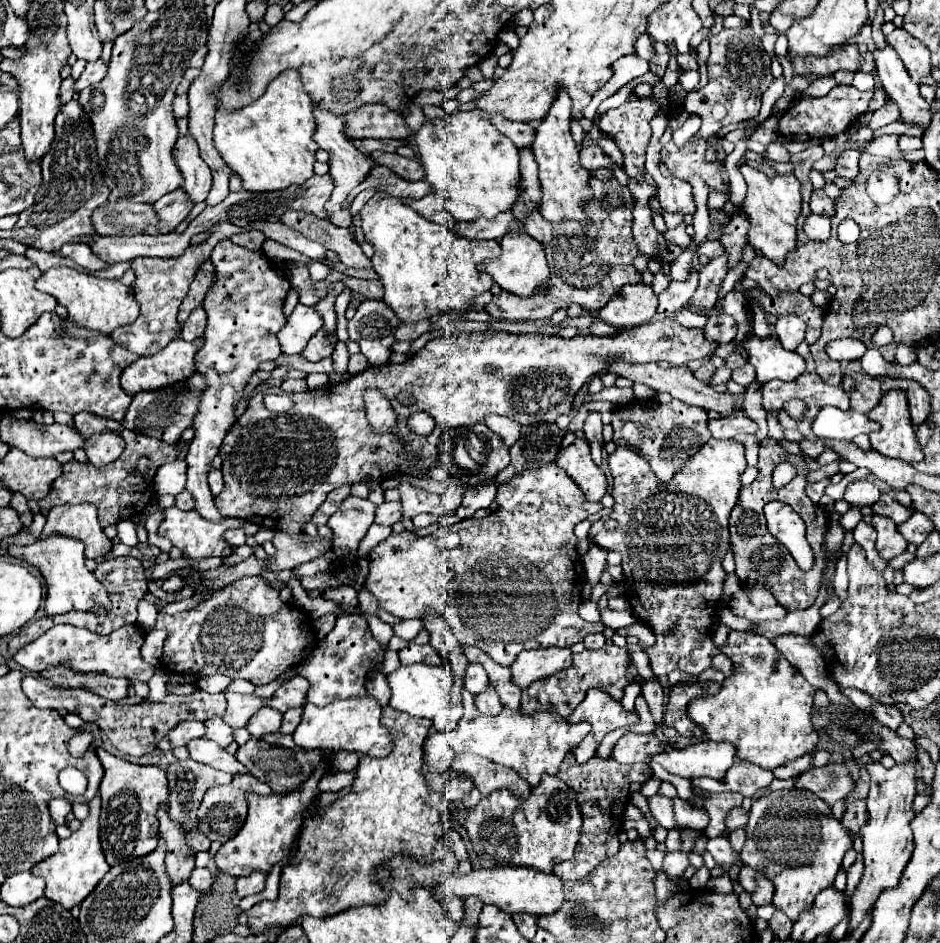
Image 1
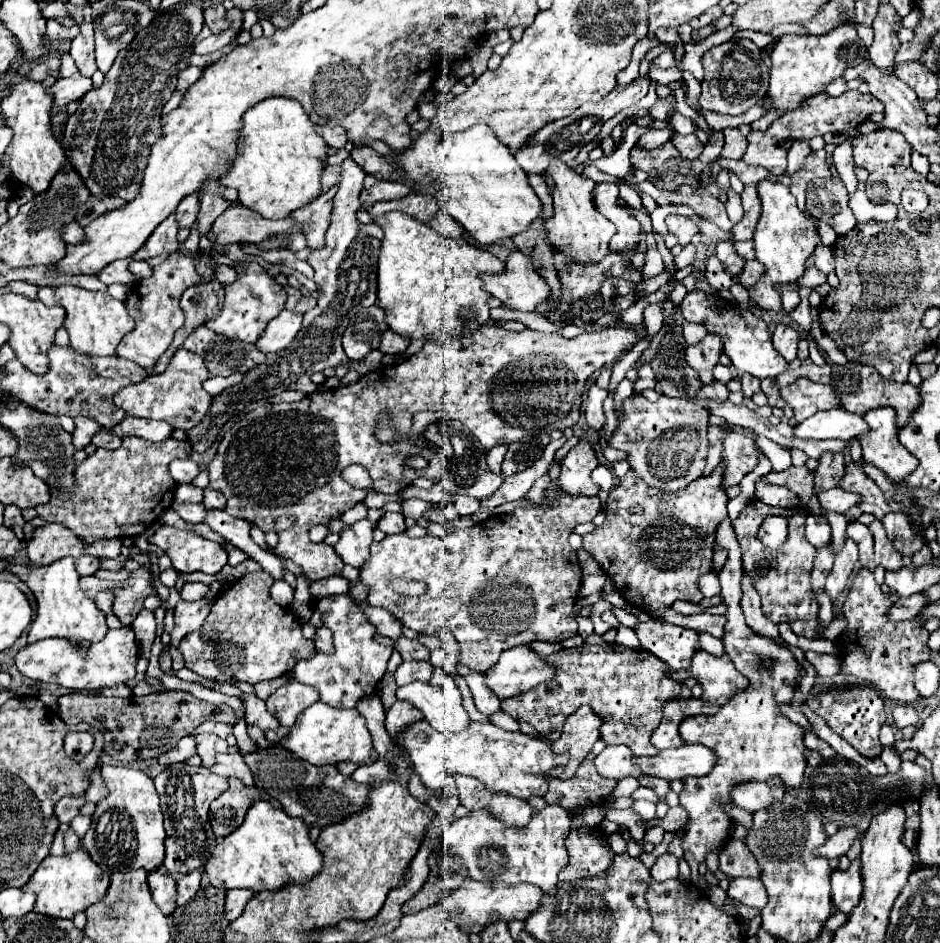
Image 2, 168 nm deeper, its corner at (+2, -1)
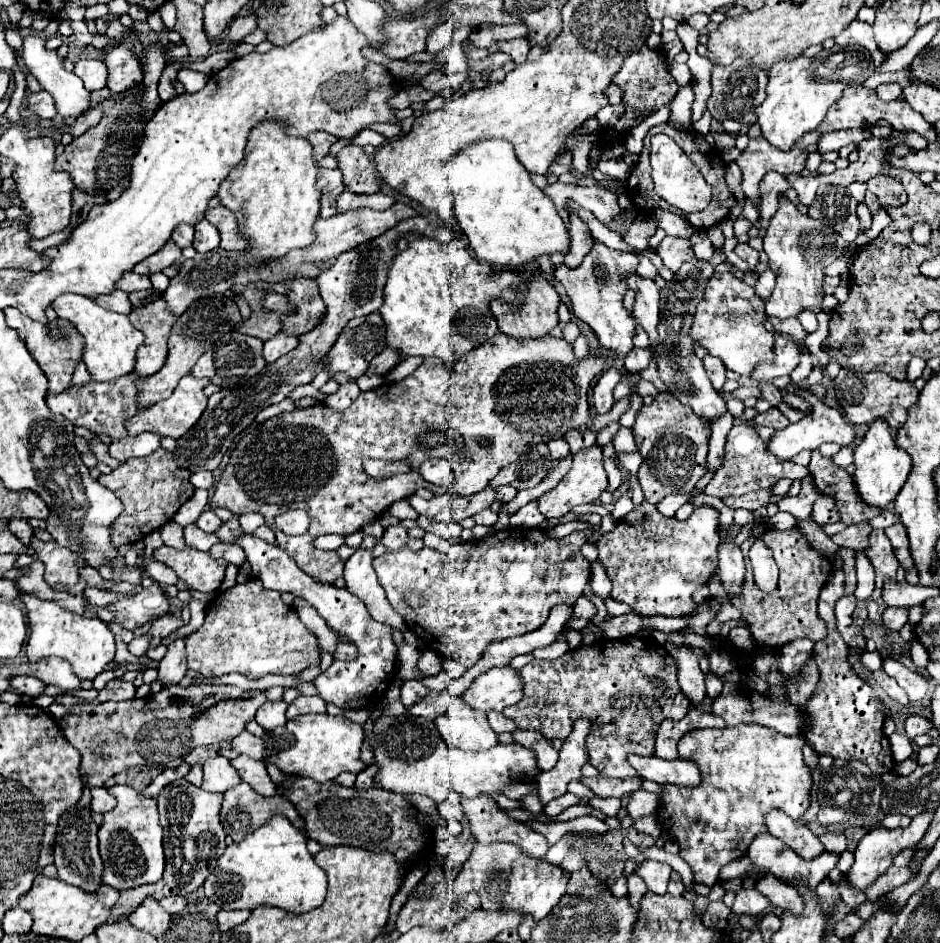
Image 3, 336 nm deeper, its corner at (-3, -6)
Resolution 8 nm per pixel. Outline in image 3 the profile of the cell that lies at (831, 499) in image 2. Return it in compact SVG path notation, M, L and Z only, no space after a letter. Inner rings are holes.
M820 494L812 506L812 516L816 520L816 524L824 526L824 524L830 524L830 522L838 522L840 520L840 512L836 508L836 502L832 496L826 496L826 494Z

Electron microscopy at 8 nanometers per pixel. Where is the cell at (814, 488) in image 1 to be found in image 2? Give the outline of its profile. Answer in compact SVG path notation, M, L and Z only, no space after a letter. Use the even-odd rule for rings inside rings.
M823 453L815 471L815 491L819 493L837 487L837 475L841 475L841 467L845 467L843 453Z

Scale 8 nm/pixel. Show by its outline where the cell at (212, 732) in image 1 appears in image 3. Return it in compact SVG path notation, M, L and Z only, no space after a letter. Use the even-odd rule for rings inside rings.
M214 756L204 762L202 788L206 792L226 792L236 784L240 784L240 778L238 778L238 772L230 766L228 758Z

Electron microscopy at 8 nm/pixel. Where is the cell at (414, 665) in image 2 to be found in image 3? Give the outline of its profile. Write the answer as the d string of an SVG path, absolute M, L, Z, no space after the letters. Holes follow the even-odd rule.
M406 680L402 684L402 696L400 696L402 704L408 708L408 706L416 704L420 698L424 698L426 692L430 692L430 690L422 684L422 680Z

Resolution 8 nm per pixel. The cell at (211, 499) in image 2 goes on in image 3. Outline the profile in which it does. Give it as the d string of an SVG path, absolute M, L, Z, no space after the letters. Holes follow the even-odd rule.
M232 514L232 518L228 522L222 522L222 526L216 530L216 536L220 538L220 542L234 542L240 534L242 534L242 528L238 524L236 514Z

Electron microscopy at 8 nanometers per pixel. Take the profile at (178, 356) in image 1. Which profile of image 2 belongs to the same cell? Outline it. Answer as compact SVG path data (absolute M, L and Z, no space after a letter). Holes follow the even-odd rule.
M179 349L165 373L161 375L149 375L145 381L137 385L123 387L115 395L115 405L123 409L131 417L145 417L145 419L161 419L167 421L175 429L189 429L195 427L209 409L211 395L203 391L201 383L209 377L209 371L199 355L193 355L187 349Z

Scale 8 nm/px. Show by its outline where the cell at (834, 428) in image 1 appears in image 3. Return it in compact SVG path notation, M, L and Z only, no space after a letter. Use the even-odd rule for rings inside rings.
M810 394L810 404L812 404L812 412L808 416L804 416L800 422L796 424L790 424L786 426L784 430L778 430L774 432L770 444L768 444L768 450L778 456L780 460L790 460L792 456L796 456L798 452L802 450L816 450L820 444L824 442L836 442L840 446L850 446L854 440L856 440L856 432L854 432L854 426L836 410L836 408L830 408L826 406L824 402L820 402L816 396Z

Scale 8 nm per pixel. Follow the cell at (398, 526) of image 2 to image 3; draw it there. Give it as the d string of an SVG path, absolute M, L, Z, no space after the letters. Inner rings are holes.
M396 524L396 526L390 526L384 530L384 536L382 536L382 544L388 548L388 550L398 550L406 544L408 540L408 530L402 526L402 524Z

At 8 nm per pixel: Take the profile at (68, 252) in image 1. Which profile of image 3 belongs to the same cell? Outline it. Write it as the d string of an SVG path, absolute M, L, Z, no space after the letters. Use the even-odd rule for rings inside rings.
M126 272L118 280L116 288L124 290L124 292L136 292L136 290L150 290L152 284L150 284L150 278L148 276L140 276L136 272Z

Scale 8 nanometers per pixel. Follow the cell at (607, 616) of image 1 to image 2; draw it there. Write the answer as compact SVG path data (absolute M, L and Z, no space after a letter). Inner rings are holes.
M655 619L639 623L635 633L641 641L641 647L665 661L673 671L685 671L691 665L691 657L699 651L697 631L659 623Z

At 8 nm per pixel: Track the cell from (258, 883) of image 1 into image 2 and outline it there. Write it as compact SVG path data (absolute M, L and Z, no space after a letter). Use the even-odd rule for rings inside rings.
M249 889L227 891L227 897L225 897L225 919L227 921L237 919L243 913L243 909L245 909L245 905L247 905L247 901L251 897L253 897L253 891L249 891Z

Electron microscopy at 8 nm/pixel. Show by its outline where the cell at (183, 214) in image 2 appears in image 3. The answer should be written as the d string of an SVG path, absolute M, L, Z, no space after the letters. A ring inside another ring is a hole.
M178 224L178 228L174 228L174 232L172 232L172 238L174 238L174 242L180 248L192 246L192 242L194 242L194 226L190 226L190 224Z

